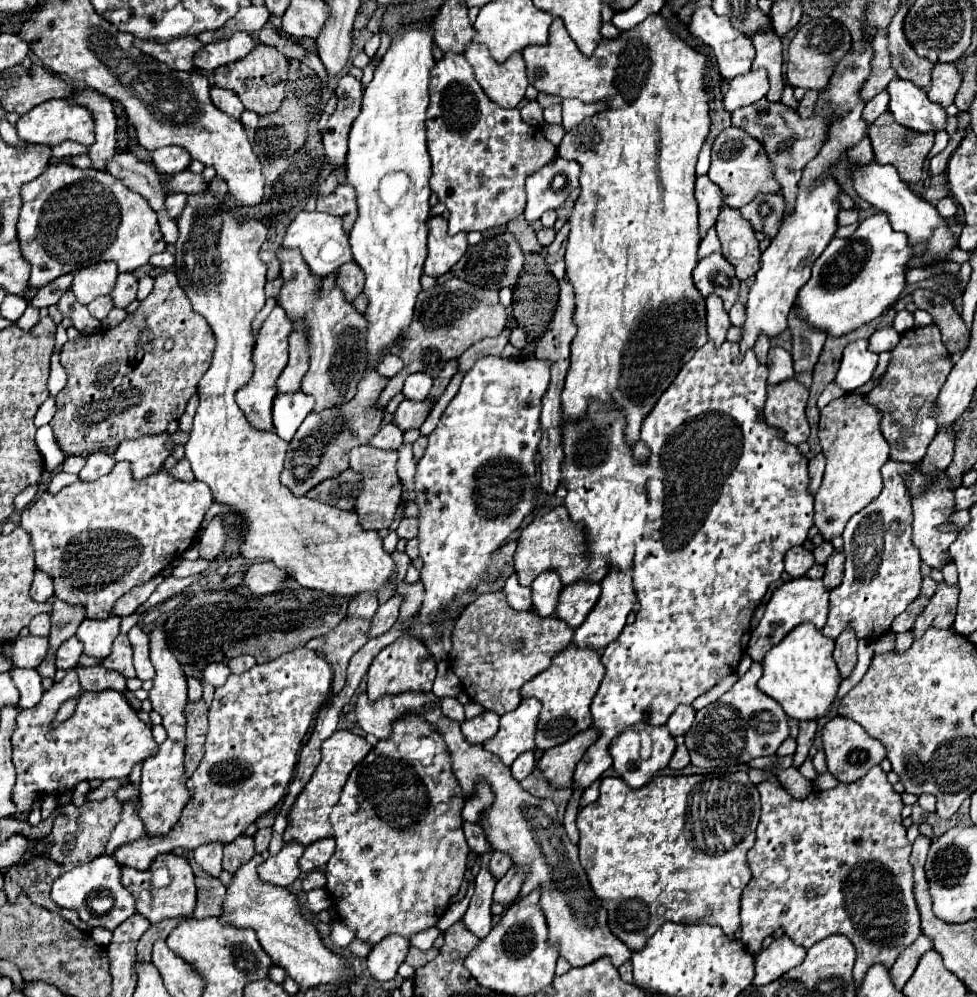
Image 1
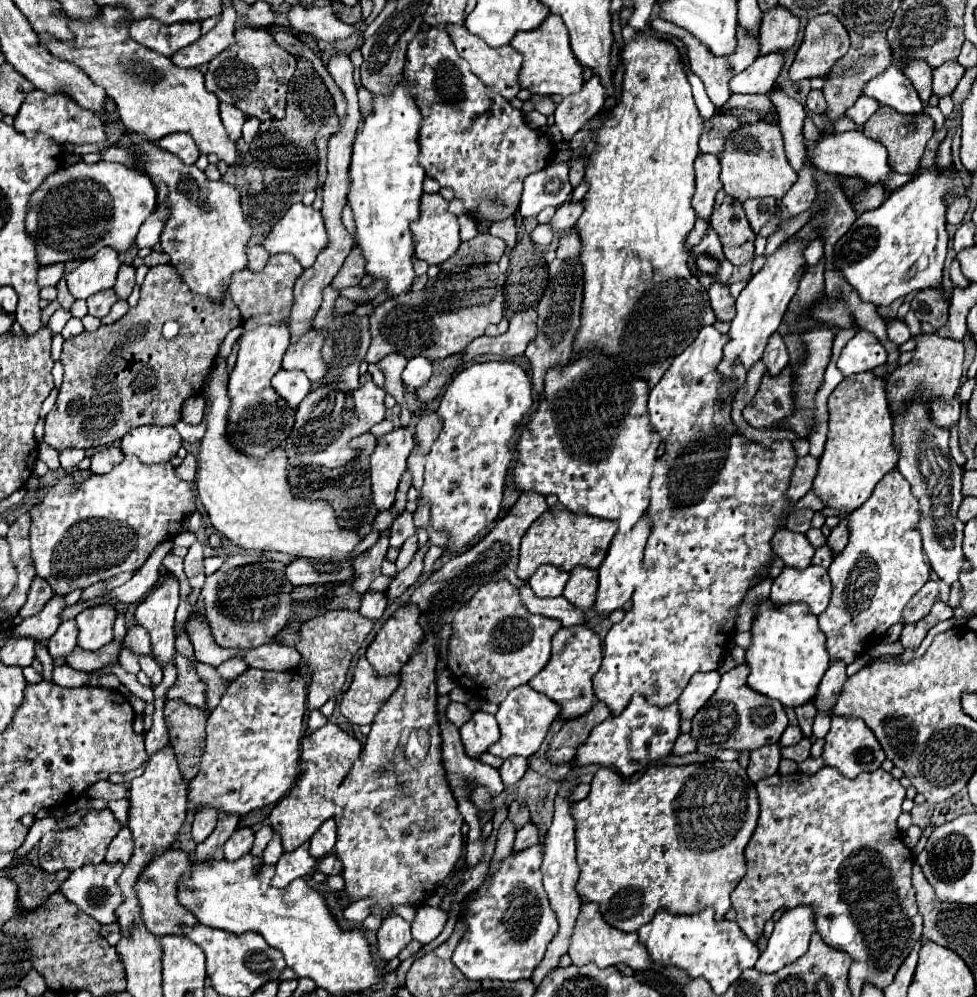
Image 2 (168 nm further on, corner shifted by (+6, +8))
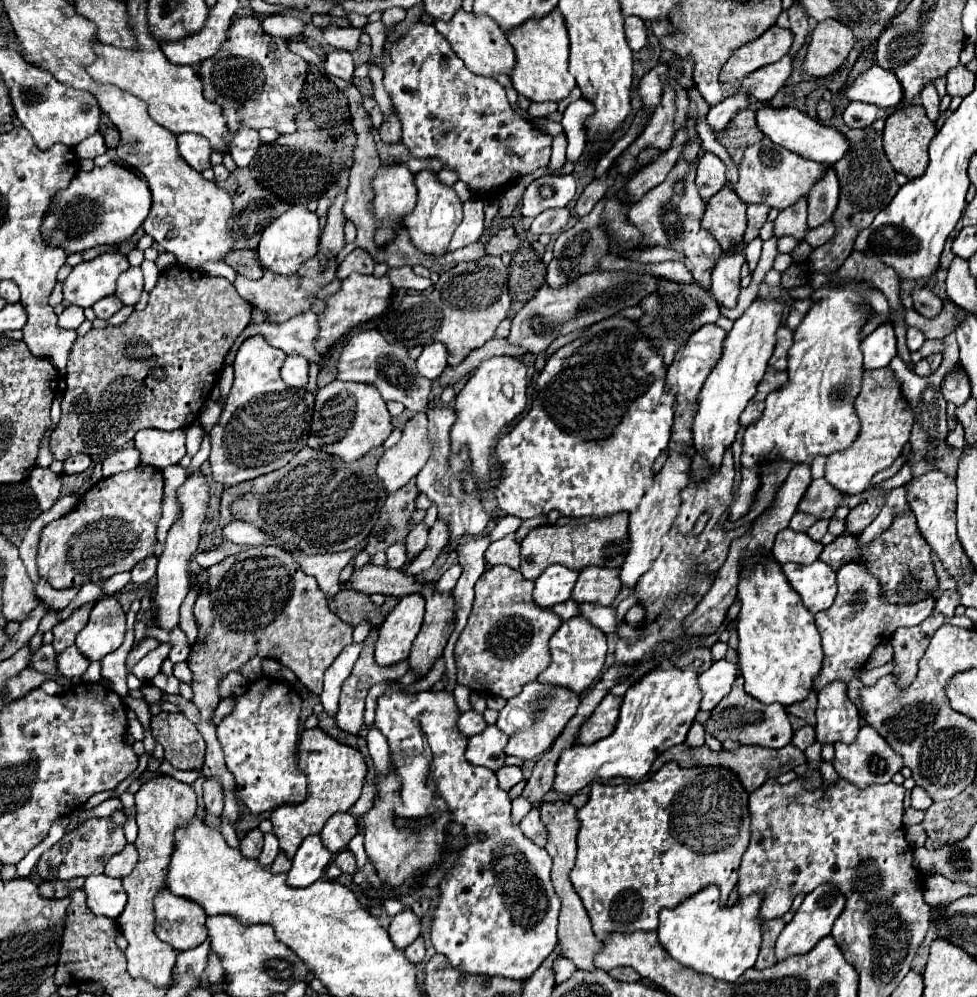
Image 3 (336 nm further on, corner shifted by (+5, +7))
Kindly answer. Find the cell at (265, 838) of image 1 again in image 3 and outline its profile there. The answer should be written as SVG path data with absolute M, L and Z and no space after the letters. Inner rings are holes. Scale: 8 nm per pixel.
M266 833L266 835L264 835L264 849L262 849L260 857L258 857L258 863L260 863L262 867L270 867L278 853L280 853L280 849L278 849L278 839L276 839L276 835L274 835L274 833Z

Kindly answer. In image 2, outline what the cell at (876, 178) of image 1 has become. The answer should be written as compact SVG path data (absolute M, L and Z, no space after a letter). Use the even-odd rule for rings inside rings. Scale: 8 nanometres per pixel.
M861 130L843 132L843 134L821 134L819 142L813 148L809 148L809 158L823 172L841 174L847 178L861 178L867 184L885 186L889 180L889 174L891 174L891 166L887 162L885 146L863 136Z

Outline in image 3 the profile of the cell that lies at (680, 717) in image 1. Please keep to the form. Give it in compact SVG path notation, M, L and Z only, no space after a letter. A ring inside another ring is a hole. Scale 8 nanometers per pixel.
M720 659L718 663L712 665L712 669L706 669L702 675L700 675L700 689L702 689L702 705L700 709L702 711L712 711L732 689L732 683L736 679L736 665L726 661L726 659Z

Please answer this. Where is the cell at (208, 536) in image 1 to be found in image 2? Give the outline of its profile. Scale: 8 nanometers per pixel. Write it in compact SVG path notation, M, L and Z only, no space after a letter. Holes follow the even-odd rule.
M197 540L187 556L185 556L185 574L187 574L187 580L193 588L201 588L203 582L205 582L205 574L203 574L203 544Z

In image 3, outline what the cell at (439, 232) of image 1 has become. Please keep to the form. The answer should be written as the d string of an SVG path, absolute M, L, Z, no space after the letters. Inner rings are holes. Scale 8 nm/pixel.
M420 171L416 173L416 187L418 187L418 201L416 207L408 217L404 217L404 227L410 233L412 243L428 255L444 255L448 251L450 237L458 223L462 221L462 201L458 199L456 191L448 185L444 185L436 173L432 171Z

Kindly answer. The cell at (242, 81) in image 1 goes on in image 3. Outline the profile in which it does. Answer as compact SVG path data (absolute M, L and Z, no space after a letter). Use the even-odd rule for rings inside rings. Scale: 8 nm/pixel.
M256 17L234 19L228 29L228 37L226 37L224 45L218 49L218 53L214 57L204 59L200 63L200 71L198 71L200 81L204 85L204 97L222 107L222 115L226 117L226 125L228 125L228 135L226 135L228 143L232 141L232 137L240 125L248 125L250 129L270 127L280 133L294 133L298 129L296 115L302 105L300 99L302 99L302 85L304 85L306 73L308 73L308 63L288 49L286 39L266 35Z

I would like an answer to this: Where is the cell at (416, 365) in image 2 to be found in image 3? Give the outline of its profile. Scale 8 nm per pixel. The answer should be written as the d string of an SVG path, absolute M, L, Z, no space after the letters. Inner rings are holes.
M432 343L428 347L424 347L422 355L418 357L418 373L428 377L428 379L436 379L440 377L440 373L446 369L446 345L444 343Z

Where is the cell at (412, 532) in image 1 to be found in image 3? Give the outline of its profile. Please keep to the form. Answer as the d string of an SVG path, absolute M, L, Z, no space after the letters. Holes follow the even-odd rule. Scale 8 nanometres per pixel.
M402 541L396 543L396 545L390 545L390 547L386 549L386 557L388 557L386 567L402 569L402 567L406 565L406 547L402 545Z

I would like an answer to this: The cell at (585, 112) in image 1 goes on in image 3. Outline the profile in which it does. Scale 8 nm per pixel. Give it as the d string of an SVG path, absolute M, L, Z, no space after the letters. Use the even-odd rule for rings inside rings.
M578 99L574 103L568 105L568 109L564 111L562 117L562 125L568 137L568 161L570 163L578 163L584 147L586 147L586 131L584 131L584 121L586 117L590 117L594 111L594 105L590 105L590 101L586 99Z

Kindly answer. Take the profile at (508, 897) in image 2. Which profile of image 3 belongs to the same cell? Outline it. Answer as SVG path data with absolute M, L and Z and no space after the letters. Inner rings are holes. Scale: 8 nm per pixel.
M392 685L384 695L376 701L376 727L384 733L390 745L390 757L394 769L402 777L402 785L398 791L398 805L394 813L402 819L424 819L436 813L450 813L452 821L464 827L466 847L460 851L460 857L444 875L438 885L440 897L432 915L432 947L436 953L448 957L450 965L464 973L478 975L500 975L506 979L528 979L544 959L556 947L556 929L558 929L558 913L560 899L554 893L550 881L552 859L546 849L534 845L516 823L512 823L512 807L506 791L498 787L496 773L484 767L470 765L464 757L468 747L468 737L458 731L458 705L452 693L448 691L420 691L408 693L406 689ZM418 725L418 731L426 737L426 743L432 751L432 761L428 761L420 751L412 747L412 729ZM432 775L432 783L436 791L426 785L426 779Z

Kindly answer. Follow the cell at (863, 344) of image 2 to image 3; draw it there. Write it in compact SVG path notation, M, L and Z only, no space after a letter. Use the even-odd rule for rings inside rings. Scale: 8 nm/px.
M892 323L880 325L872 335L862 341L864 353L864 369L880 369L888 367L896 357L896 335Z

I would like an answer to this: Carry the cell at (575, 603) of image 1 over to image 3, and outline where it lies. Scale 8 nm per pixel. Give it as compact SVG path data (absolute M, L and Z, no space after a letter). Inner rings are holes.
M604 567L582 569L578 583L572 591L572 599L576 603L612 605L612 601L618 597L618 593L622 589L616 573L618 573L618 569L604 569Z

